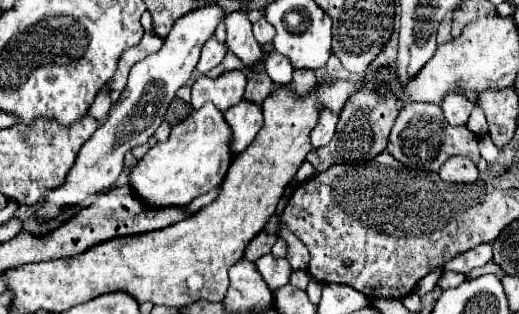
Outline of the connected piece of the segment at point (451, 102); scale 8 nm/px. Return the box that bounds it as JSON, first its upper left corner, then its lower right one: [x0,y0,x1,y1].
[440,93,474,127]

